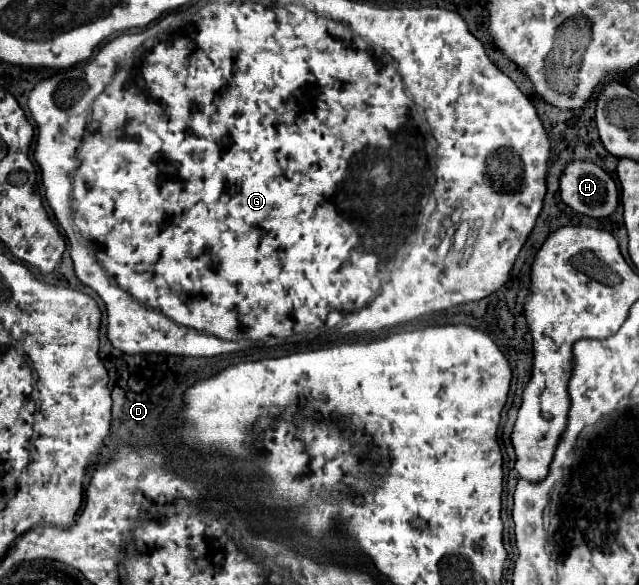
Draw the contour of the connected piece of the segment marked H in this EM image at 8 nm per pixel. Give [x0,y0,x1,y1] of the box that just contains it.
[561,162,619,218]

